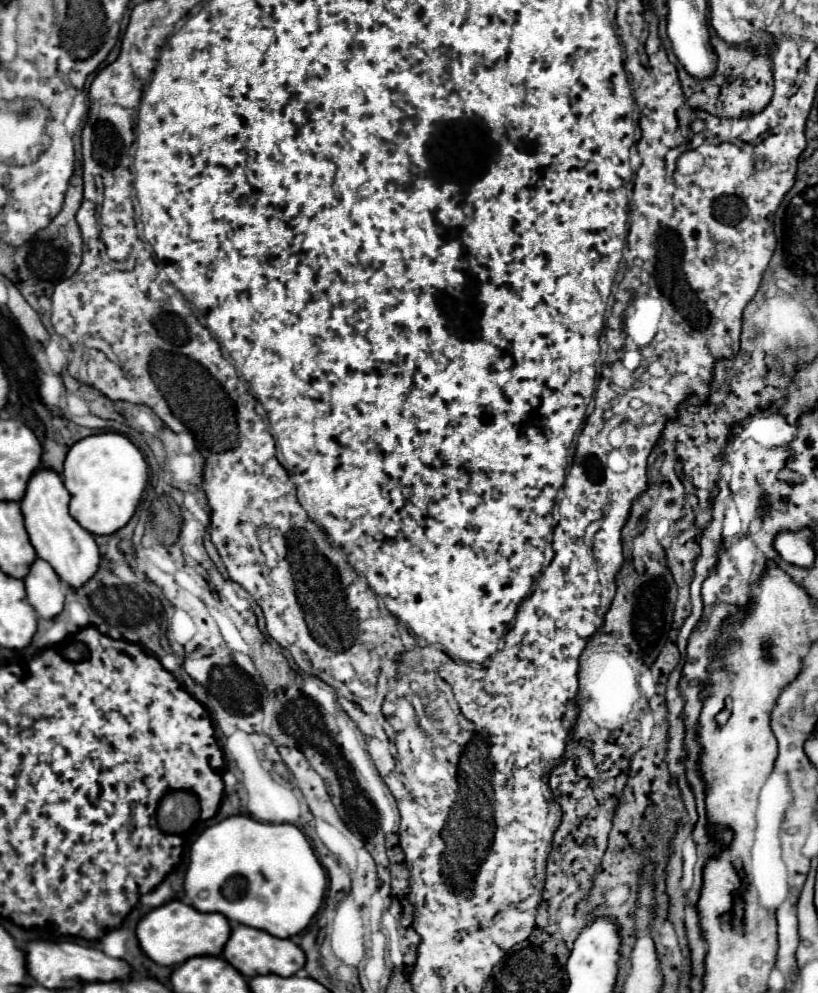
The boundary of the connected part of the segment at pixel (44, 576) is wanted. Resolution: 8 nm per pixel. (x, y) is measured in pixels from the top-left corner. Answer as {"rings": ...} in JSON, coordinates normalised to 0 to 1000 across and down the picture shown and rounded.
{"rings":[[[44,563],[29,583],[32,603],[51,623],[64,623],[76,615],[78,595],[68,575],[54,565]]]}

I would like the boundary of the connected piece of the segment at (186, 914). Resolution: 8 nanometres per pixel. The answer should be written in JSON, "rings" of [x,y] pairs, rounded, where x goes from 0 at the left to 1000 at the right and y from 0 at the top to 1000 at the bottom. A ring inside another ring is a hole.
{"rings":[[[222,907],[200,909],[178,919],[166,932],[166,944],[174,958],[193,972],[218,972],[237,962],[269,962],[276,946],[281,944],[281,930],[267,919],[244,919]]]}

